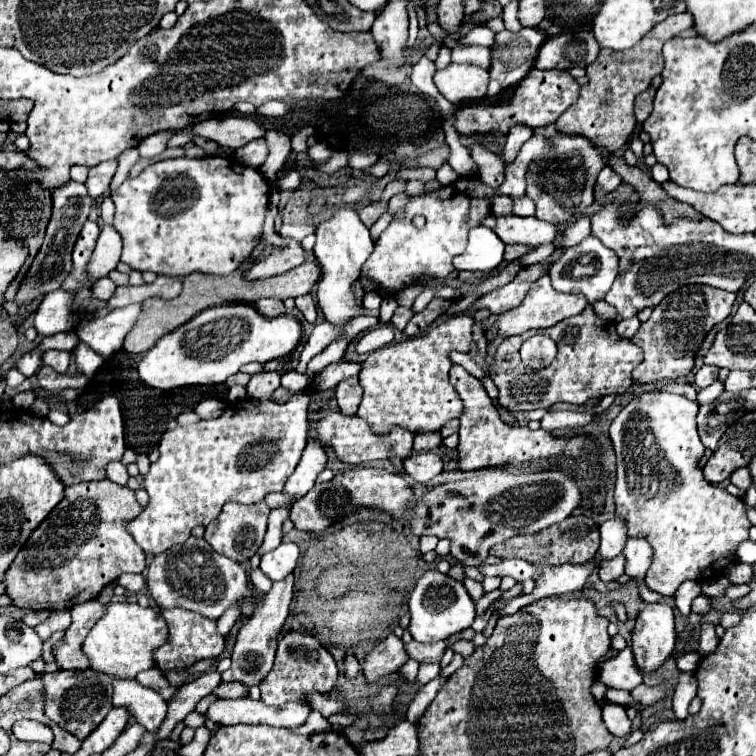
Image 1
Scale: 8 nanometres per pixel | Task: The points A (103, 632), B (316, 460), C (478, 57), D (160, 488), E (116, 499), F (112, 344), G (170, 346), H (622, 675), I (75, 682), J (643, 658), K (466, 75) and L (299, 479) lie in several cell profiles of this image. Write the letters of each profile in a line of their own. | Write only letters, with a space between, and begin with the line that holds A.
A
B L
C
D
E
F
G
H
I
J
K

